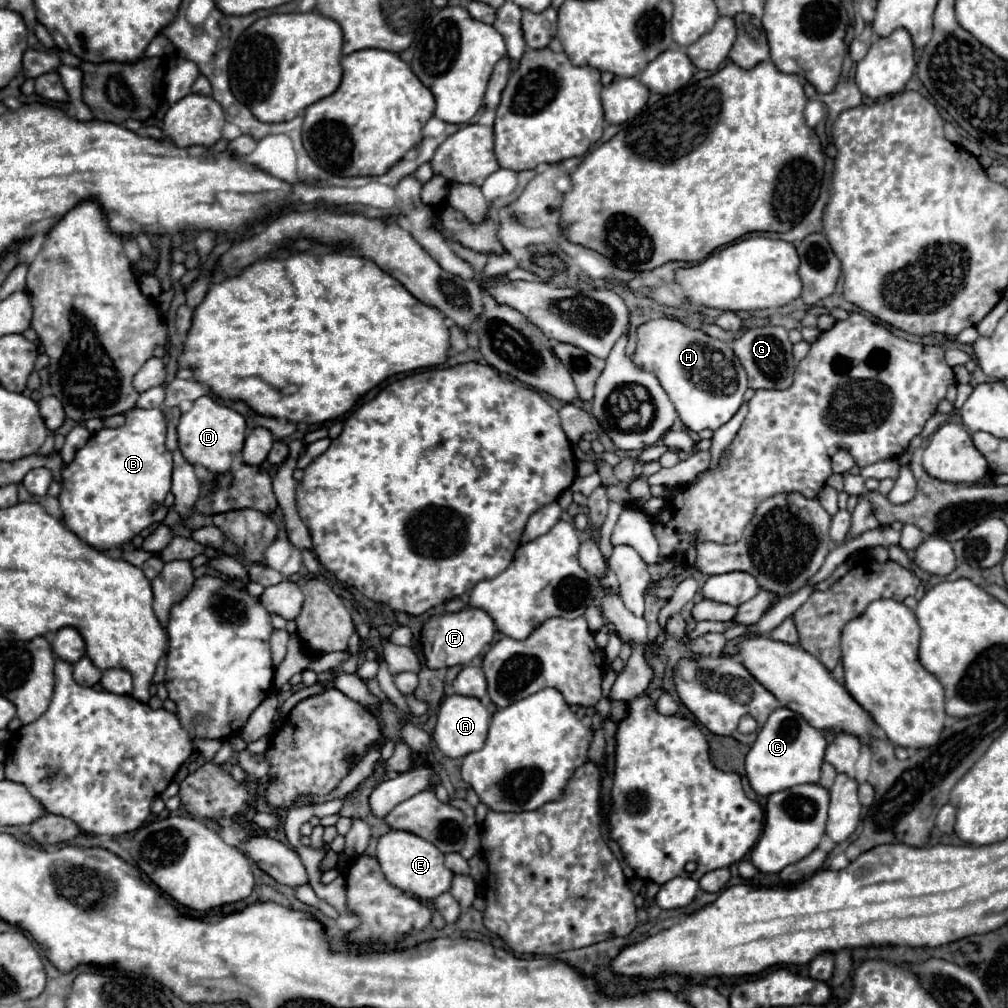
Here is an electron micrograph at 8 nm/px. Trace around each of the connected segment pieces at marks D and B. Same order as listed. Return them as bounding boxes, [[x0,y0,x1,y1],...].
[[177,396,245,474],[59,408,171,550]]

